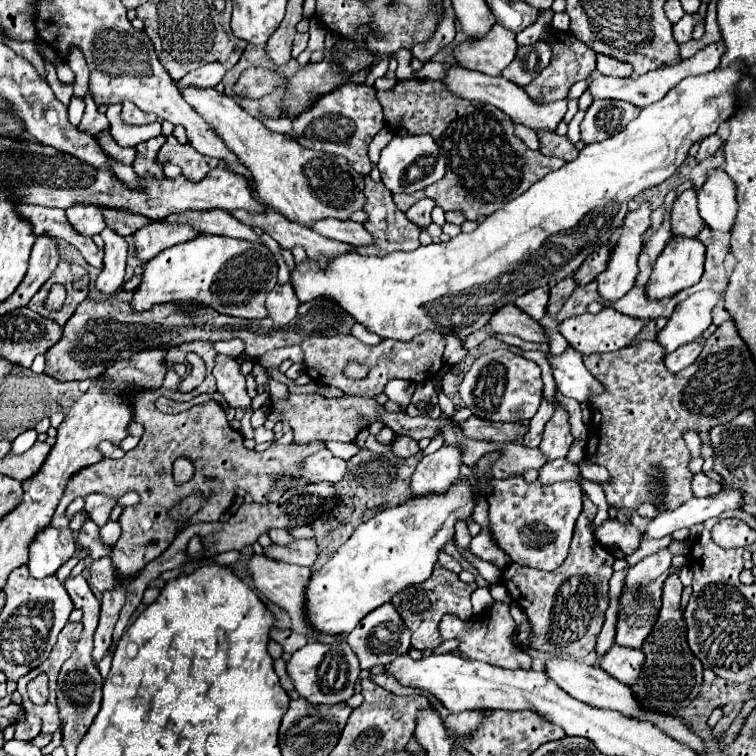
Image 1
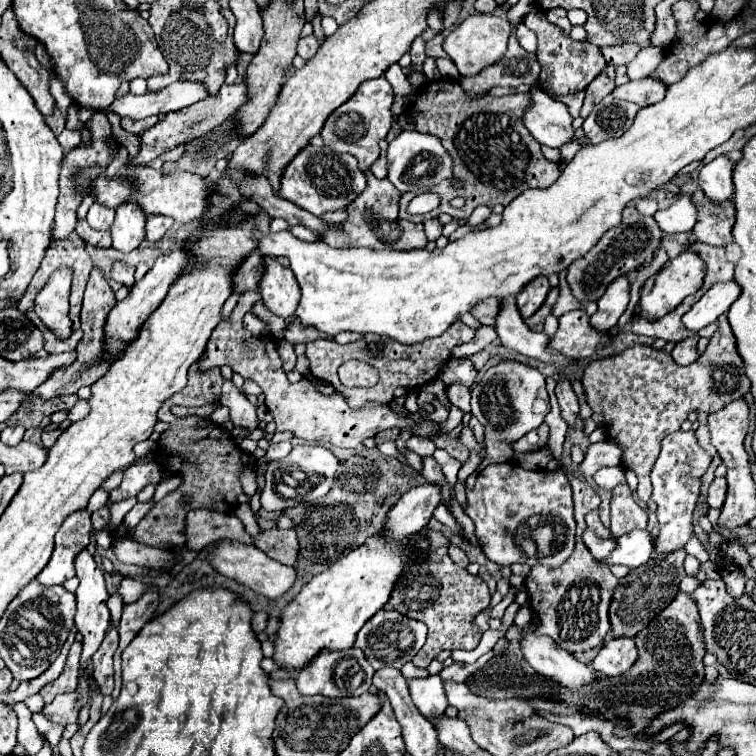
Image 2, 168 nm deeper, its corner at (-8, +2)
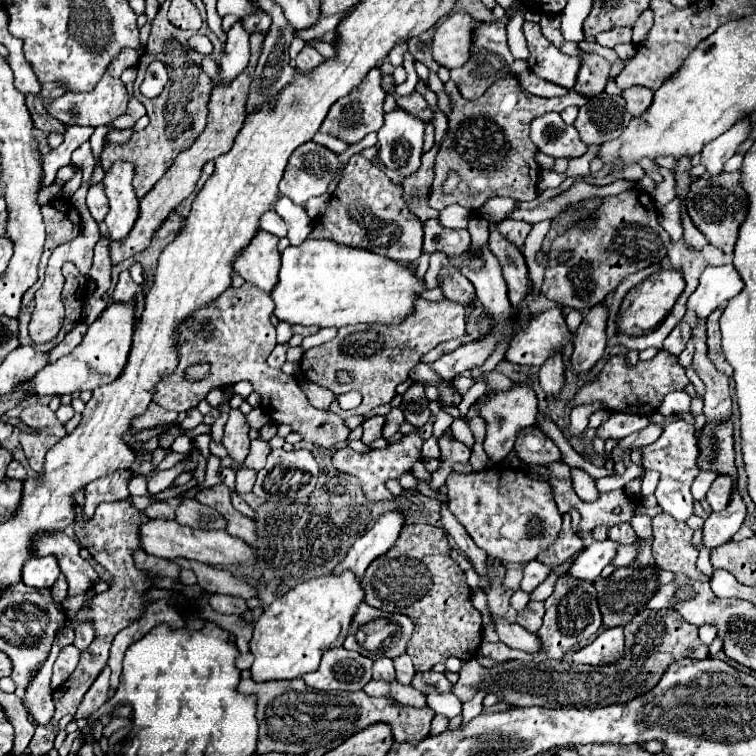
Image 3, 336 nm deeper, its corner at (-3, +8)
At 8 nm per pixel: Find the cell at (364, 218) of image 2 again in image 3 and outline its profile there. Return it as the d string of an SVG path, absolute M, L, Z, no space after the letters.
M354 154L348 160L344 176L330 196L326 214L314 222L312 238L338 240L340 244L366 248L404 264L418 260L422 254L422 222L408 210L402 186L394 184L362 154Z

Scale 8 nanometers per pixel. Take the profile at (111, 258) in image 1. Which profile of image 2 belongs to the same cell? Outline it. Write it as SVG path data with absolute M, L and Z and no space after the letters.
M123 202L111 226L113 248L119 252L133 252L145 240L145 222L147 214L135 202Z

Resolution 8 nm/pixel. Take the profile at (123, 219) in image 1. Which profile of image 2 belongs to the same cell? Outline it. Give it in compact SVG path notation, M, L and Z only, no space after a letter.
M149 216L147 218L147 240L149 242L159 242L165 234L167 234L167 230L173 226L173 218L169 218L169 216Z

